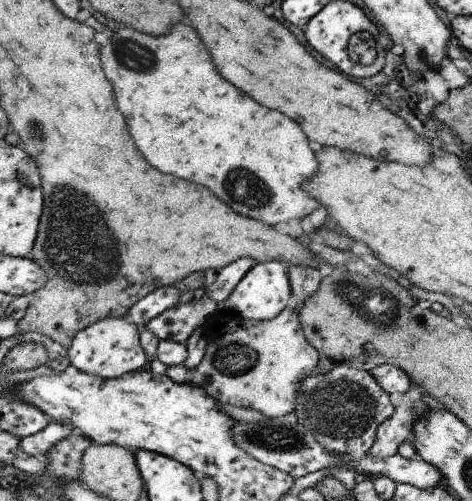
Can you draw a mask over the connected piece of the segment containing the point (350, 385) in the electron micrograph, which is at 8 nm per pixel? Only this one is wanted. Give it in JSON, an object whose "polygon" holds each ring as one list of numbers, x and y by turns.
{"polygon":[[340,363,328,372,317,370,299,388,296,416,332,456,362,459,374,446,378,428,395,414,390,396,368,371]]}

